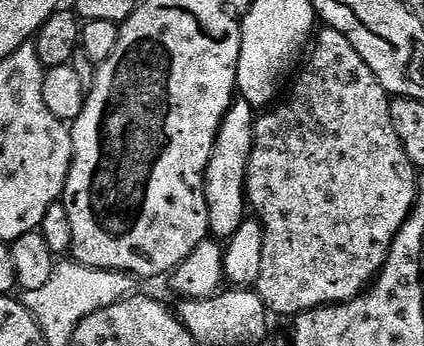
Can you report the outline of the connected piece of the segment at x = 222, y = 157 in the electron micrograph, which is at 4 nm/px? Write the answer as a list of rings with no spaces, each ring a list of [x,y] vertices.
[[[236,100],[227,110],[227,115],[223,117],[223,123],[217,132],[217,140],[213,144],[213,152],[203,181],[205,204],[209,212],[209,234],[212,239],[231,238],[248,217],[247,169],[249,156],[253,152],[256,117],[256,107],[242,100]]]

